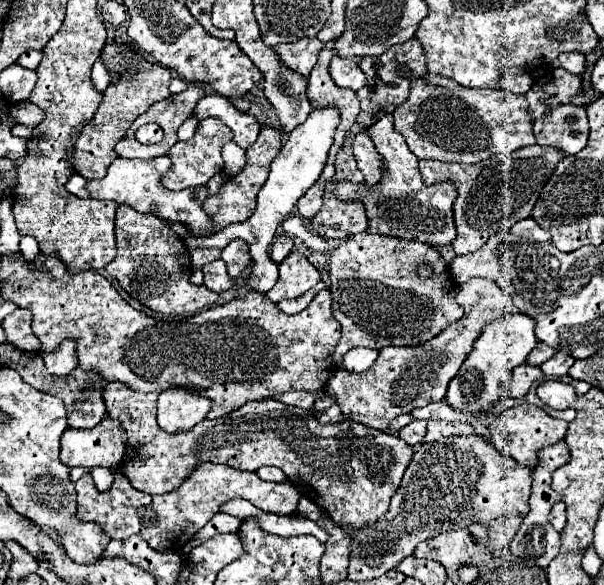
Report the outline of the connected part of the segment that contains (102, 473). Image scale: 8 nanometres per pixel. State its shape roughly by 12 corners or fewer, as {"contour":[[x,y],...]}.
{"contour":[[95,467],[93,475],[97,489],[105,491],[113,483],[113,471]]}

